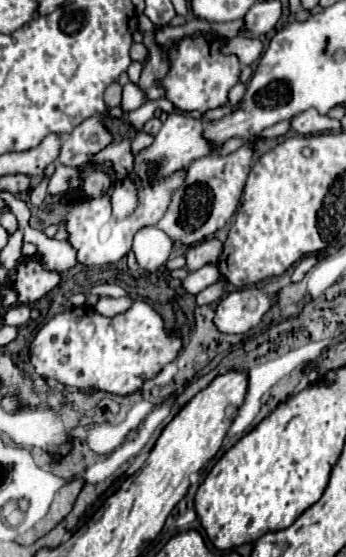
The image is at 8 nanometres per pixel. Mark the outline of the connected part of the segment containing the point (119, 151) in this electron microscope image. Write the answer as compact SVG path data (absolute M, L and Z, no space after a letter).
M124 139L124 140L122 140L121 142L117 143L117 144L111 144L110 146L106 147L104 150L101 150L98 154L95 154L94 156L92 156L92 158L90 158L90 162L88 162L88 164L94 164L94 165L96 165L96 164L102 164L102 163L104 163L104 162L110 162L110 163L112 164L112 166L113 166L113 169L117 169L117 173L118 173L118 174L130 176L130 175L132 175L132 173L133 173L133 180L136 179L136 175L135 175L134 172L133 172L133 168L134 168L134 157L133 157L133 154L132 154L132 151L131 151L131 140L130 140L130 139Z

